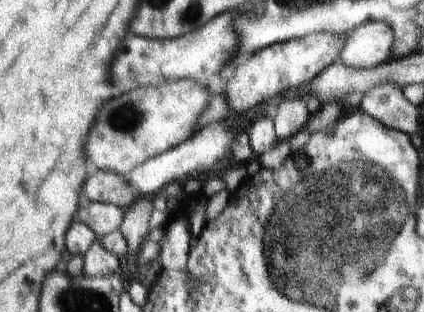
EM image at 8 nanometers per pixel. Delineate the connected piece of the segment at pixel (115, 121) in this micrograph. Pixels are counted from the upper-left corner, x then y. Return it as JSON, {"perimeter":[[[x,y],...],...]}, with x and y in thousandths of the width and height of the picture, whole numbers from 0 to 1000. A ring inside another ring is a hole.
{"perimeter":[[[458,256],[410,260],[380,279],[325,279],[278,314],[259,314],[259,333],[231,372],[231,410],[222,410],[212,462],[203,462],[203,513],[222,519],[236,545],[302,564],[311,538],[443,449],[467,413],[467,385],[476,385],[491,333],[488,276]]]}

